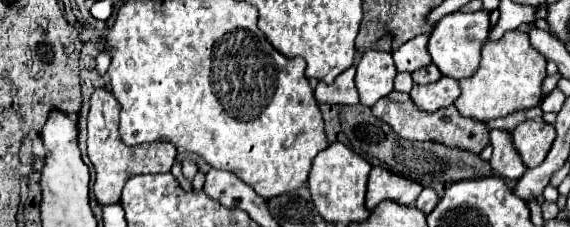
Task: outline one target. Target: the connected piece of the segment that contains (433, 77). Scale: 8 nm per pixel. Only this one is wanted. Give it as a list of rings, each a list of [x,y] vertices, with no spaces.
[[[430,64],[426,68],[420,68],[420,70],[416,70],[412,74],[412,78],[414,78],[416,84],[430,84],[430,82],[436,82],[440,76],[442,76],[442,72],[434,64]]]

